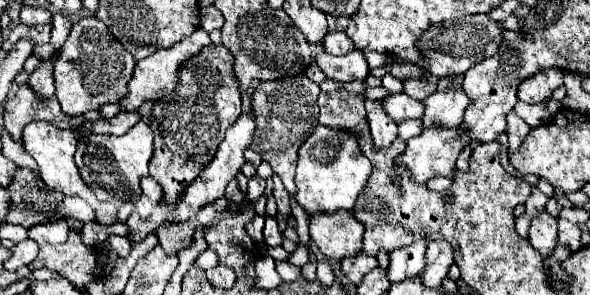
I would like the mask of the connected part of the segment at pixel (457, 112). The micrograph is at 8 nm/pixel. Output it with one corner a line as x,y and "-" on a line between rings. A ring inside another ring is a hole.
451,87
451,91
437,91
429,95
423,103
425,115
421,119
425,129
435,127
439,121
445,127
459,127
463,123
463,111
471,99
467,99
463,87

